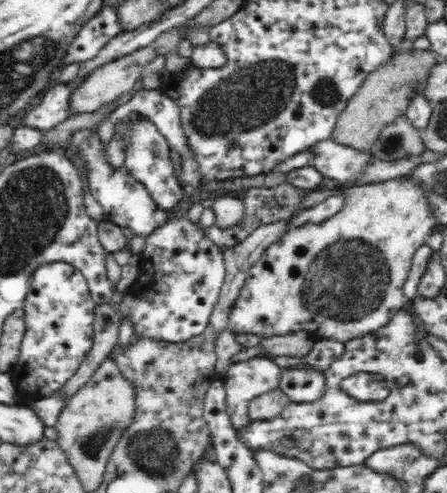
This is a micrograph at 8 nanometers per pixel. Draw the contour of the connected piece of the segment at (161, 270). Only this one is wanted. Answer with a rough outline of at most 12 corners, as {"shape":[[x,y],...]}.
{"shape":[[177,214],[116,299],[134,337],[184,343],[209,322],[223,251]]}

